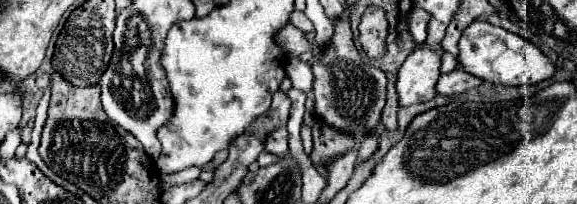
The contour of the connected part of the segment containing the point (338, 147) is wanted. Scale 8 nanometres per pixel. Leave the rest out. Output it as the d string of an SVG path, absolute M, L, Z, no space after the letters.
M318 122L314 128L312 128L312 136L314 136L314 152L312 152L312 164L314 168L318 170L318 174L328 180L328 170L326 166L340 158L342 154L346 154L348 150L354 148L354 140L350 136L340 136L336 134L332 128L328 128L326 124Z

